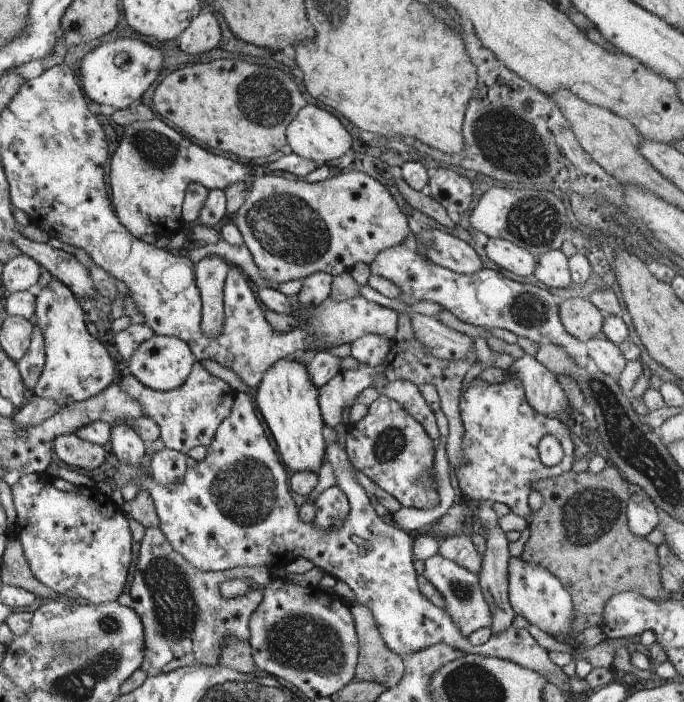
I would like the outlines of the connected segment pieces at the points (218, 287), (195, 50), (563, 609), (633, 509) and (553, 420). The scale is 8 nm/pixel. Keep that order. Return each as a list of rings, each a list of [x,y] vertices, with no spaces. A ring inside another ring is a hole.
[[[208,255],[195,264],[195,282],[201,295],[200,330],[208,339],[216,339],[224,330],[223,288],[231,266],[218,255]]]
[[[203,12],[192,21],[192,26],[180,34],[178,46],[186,54],[202,54],[218,46],[220,42],[220,26],[214,14]]]
[[[511,557],[508,569],[508,602],[514,613],[523,616],[532,624],[551,637],[556,632],[568,632],[570,624],[574,624],[570,594],[558,582],[558,576],[552,576],[552,571],[540,563],[528,562],[521,557]]]
[[[632,494],[628,505],[628,522],[636,536],[647,537],[659,524],[658,507],[648,494]]]
[[[507,374],[508,380],[500,384],[486,382],[481,377],[470,382],[466,390],[459,396],[459,409],[464,427],[462,436],[462,462],[456,466],[456,477],[462,494],[471,499],[480,501],[503,502],[511,512],[525,518],[530,514],[529,494],[532,492],[532,483],[541,478],[554,478],[566,470],[570,471],[574,464],[574,444],[570,440],[568,428],[557,417],[542,416],[539,411],[527,401],[526,390],[522,380]],[[552,435],[562,443],[564,458],[562,462],[553,467],[542,464],[539,458],[538,443],[544,436]]]

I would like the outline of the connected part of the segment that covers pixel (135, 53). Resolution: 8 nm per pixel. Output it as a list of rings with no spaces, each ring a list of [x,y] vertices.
[[[118,38],[103,43],[84,56],[80,66],[80,78],[83,78],[84,90],[92,98],[96,107],[108,104],[116,110],[128,108],[136,102],[158,78],[162,68],[162,54],[151,44],[139,38]]]

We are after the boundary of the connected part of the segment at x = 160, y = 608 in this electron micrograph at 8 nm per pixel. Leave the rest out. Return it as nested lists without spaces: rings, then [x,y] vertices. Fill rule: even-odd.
[[[145,527],[139,543],[136,570],[130,584],[132,609],[142,616],[146,628],[146,660],[142,668],[148,677],[185,666],[212,666],[220,662],[220,650],[228,638],[248,641],[248,618],[262,602],[264,586],[272,573],[263,566],[236,567],[225,571],[198,570],[184,555],[172,550],[160,527]],[[230,579],[248,579],[258,585],[238,598],[224,598],[220,584]]]

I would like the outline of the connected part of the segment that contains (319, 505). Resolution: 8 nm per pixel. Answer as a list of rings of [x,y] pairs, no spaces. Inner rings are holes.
[[[336,484],[324,490],[315,500],[316,524],[322,530],[338,530],[344,524],[350,509],[348,493]]]

